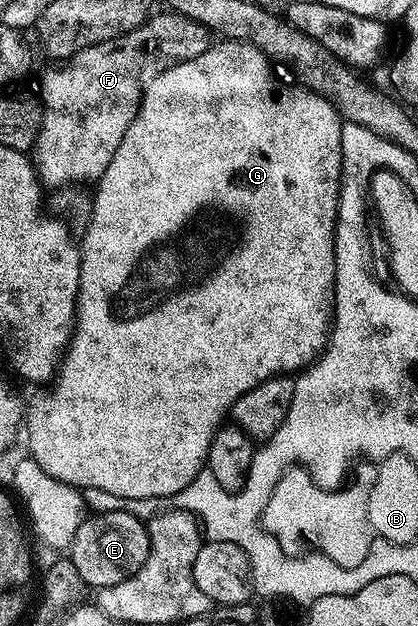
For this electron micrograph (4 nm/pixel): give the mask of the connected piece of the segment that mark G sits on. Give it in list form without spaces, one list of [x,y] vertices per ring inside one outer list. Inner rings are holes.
[[[219,40],[205,52],[201,52],[201,56],[193,56],[193,60],[185,60],[181,64],[161,72],[161,76],[157,76],[148,84],[137,116],[133,120],[133,124],[129,124],[129,132],[125,132],[113,160],[109,160],[109,168],[105,168],[105,172],[100,176],[93,190],[89,228],[83,233],[81,239],[77,321],[65,353],[57,366],[57,373],[53,378],[55,387],[48,394],[41,395],[32,406],[30,403],[25,410],[25,438],[27,434],[27,446],[31,449],[28,450],[29,456],[37,464],[41,464],[41,468],[45,468],[45,472],[49,472],[49,476],[53,476],[70,486],[77,486],[82,491],[89,488],[101,488],[101,492],[109,492],[124,500],[130,500],[130,498],[174,499],[199,475],[200,470],[206,467],[207,453],[213,444],[213,436],[224,425],[225,419],[231,413],[231,406],[237,399],[245,396],[245,392],[249,392],[249,388],[257,388],[257,384],[261,384],[265,380],[291,376],[296,372],[306,370],[327,347],[335,309],[335,221],[337,220],[337,200],[339,199],[341,132],[344,121],[333,108],[333,104],[329,104],[324,98],[313,92],[304,90],[298,84],[286,86],[285,83],[278,82],[271,69],[273,66],[269,59],[257,48],[253,48],[249,42]]]

